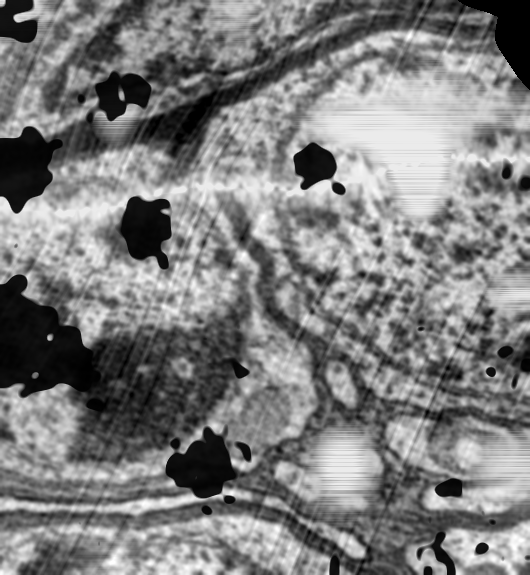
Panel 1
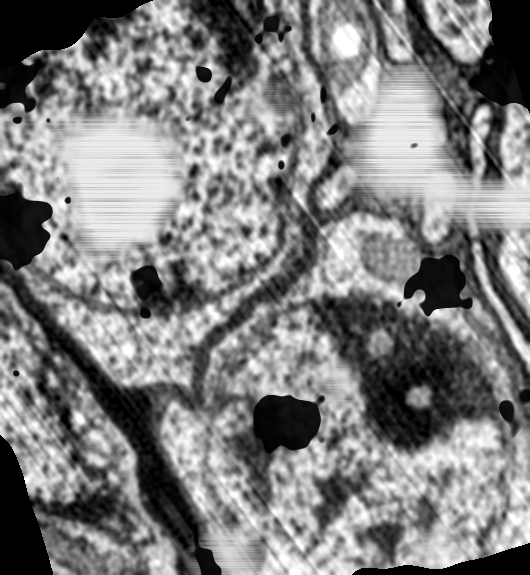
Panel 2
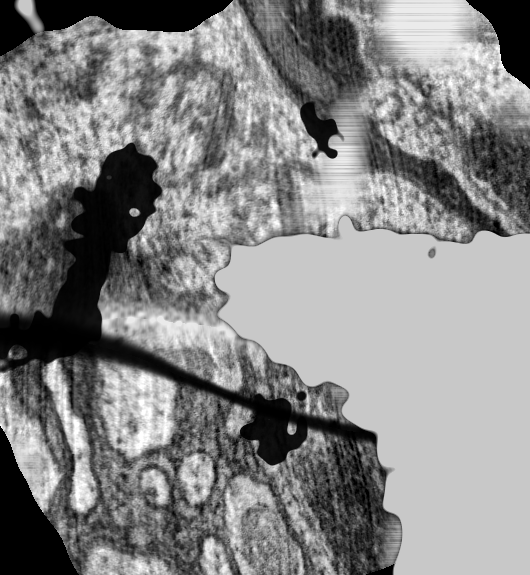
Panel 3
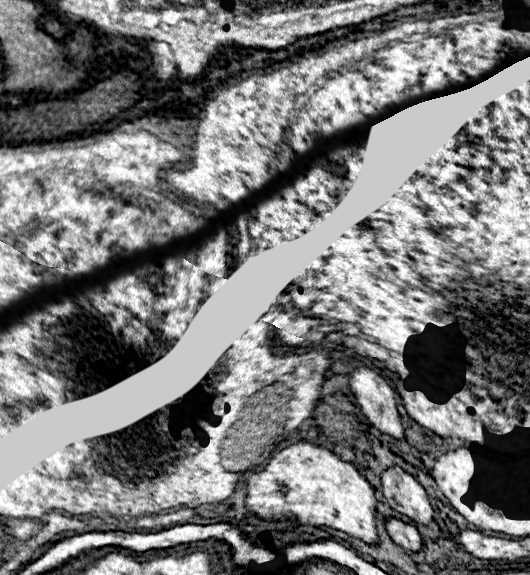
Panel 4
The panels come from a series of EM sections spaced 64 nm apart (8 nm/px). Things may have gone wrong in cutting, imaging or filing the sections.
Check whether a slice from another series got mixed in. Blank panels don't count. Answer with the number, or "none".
none

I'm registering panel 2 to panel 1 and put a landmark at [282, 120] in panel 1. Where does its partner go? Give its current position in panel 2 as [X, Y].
[103, 318]

